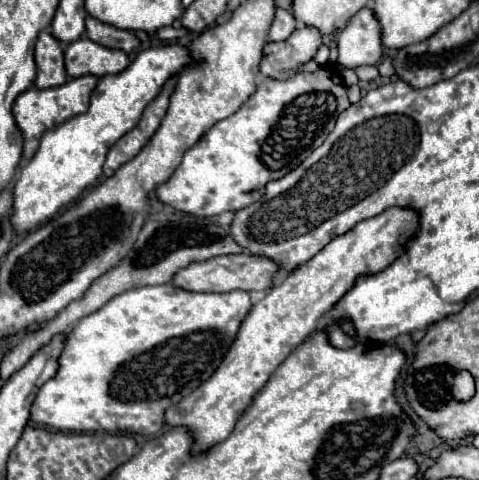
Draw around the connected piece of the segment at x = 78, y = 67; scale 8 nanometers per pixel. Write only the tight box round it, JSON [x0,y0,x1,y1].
[65,38,129,78]

